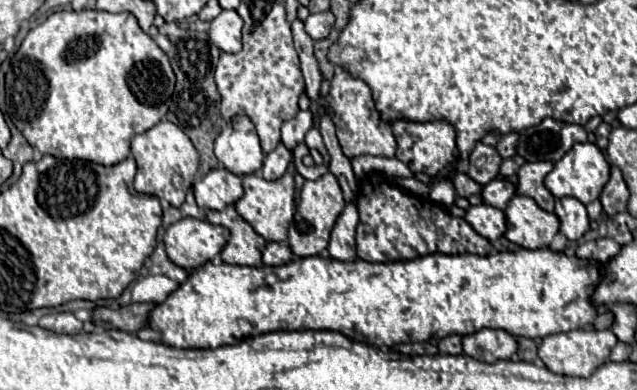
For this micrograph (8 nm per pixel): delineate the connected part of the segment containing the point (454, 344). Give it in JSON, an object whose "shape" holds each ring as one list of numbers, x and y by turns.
{"shape":[[447,335,439,341,439,353,447,355,459,355,461,353,461,336]]}

